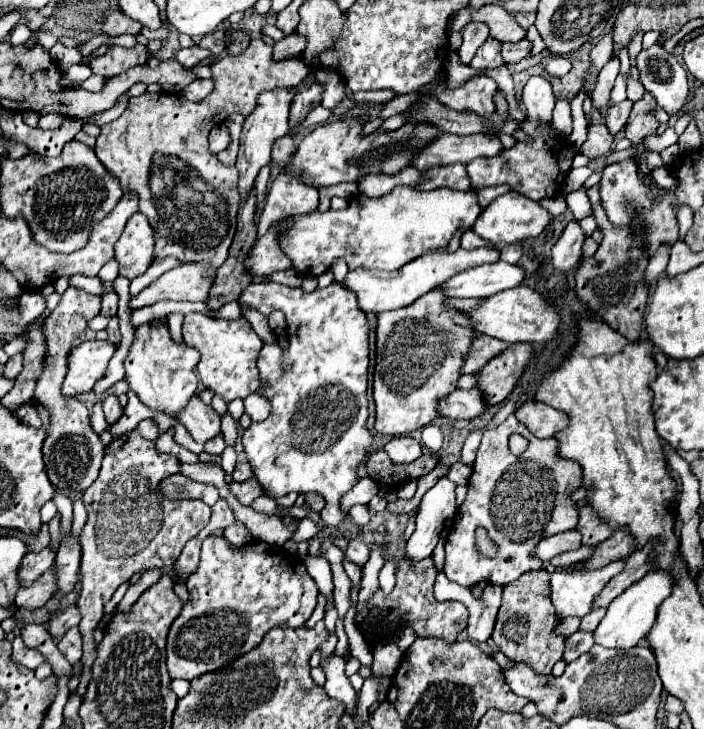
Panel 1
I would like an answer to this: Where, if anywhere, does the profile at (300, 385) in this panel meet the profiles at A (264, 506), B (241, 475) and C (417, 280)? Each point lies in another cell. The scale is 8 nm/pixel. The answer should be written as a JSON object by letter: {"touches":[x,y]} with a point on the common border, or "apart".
{"A":{"touches":[268,495]},"B":{"touches":[250,468]},"C":{"touches":[356,298]}}

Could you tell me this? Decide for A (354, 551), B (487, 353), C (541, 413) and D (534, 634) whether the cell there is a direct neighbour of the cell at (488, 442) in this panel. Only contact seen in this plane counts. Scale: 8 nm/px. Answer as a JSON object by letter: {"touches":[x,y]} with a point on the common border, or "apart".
{"A":"apart","B":"apart","C":{"touches":[529,429]},"D":{"touches":[522,574]}}

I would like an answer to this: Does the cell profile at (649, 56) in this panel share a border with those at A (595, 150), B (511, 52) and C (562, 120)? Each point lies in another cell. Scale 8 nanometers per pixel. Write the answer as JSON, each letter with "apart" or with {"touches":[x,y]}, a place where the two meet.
{"A":"apart","B":"apart","C":"apart"}

